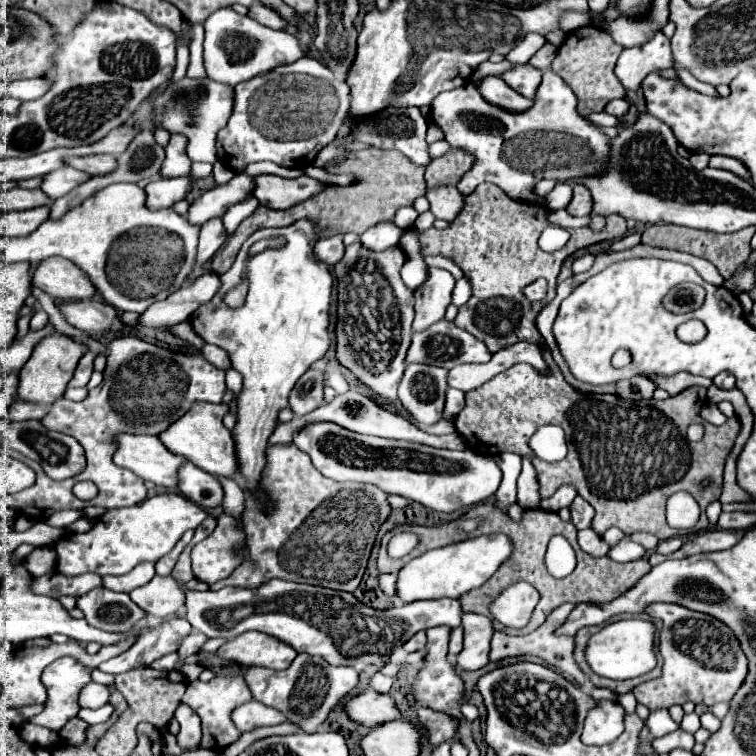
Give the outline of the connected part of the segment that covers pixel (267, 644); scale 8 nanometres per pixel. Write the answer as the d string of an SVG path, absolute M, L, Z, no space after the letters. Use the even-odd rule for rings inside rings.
M242 633L236 639L226 641L218 651L218 657L226 657L244 665L262 665L268 669L286 669L298 655L284 641L266 633Z

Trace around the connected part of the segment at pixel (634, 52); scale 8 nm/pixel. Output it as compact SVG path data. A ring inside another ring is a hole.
M656 33L648 43L644 43L640 49L624 49L616 63L616 75L620 83L628 91L638 91L642 79L652 71L672 69L672 51L670 51L670 39L664 37L664 33Z

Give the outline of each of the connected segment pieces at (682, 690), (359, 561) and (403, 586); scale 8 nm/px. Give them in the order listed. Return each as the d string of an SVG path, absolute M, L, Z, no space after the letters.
M650 603L644 613L662 621L660 653L666 659L666 665L658 679L634 687L632 693L638 703L654 711L682 705L686 701L706 703L708 707L720 701L730 701L734 691L742 685L742 679L746 679L746 655L736 635L714 617L690 611L678 603Z
M292 443L270 445L266 449L266 467L262 475L264 475L260 479L262 515L256 515L256 493L246 497L244 511L242 511L242 523L244 523L244 531L248 537L248 559L246 563L236 567L228 579L224 579L222 583L210 585L210 589L218 591L228 585L254 589L258 587L258 583L266 583L268 579L278 577L286 581L308 583L308 585L328 587L334 591L352 593L360 585L360 579L366 571L378 529L392 511L388 503L388 493L378 487L372 487L370 483L354 483L354 481L340 483L340 481L324 477L312 465L310 457L298 447L294 447Z
M504 533L478 535L470 537L440 549L426 551L424 555L412 559L398 573L396 591L404 603L418 599L442 599L442 597L460 597L470 589L486 583L502 563L506 563L512 555L512 541Z

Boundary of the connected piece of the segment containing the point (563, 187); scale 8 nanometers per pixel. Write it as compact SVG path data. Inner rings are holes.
M556 183L556 187L546 195L546 205L550 211L566 209L572 199L572 185L570 183Z

